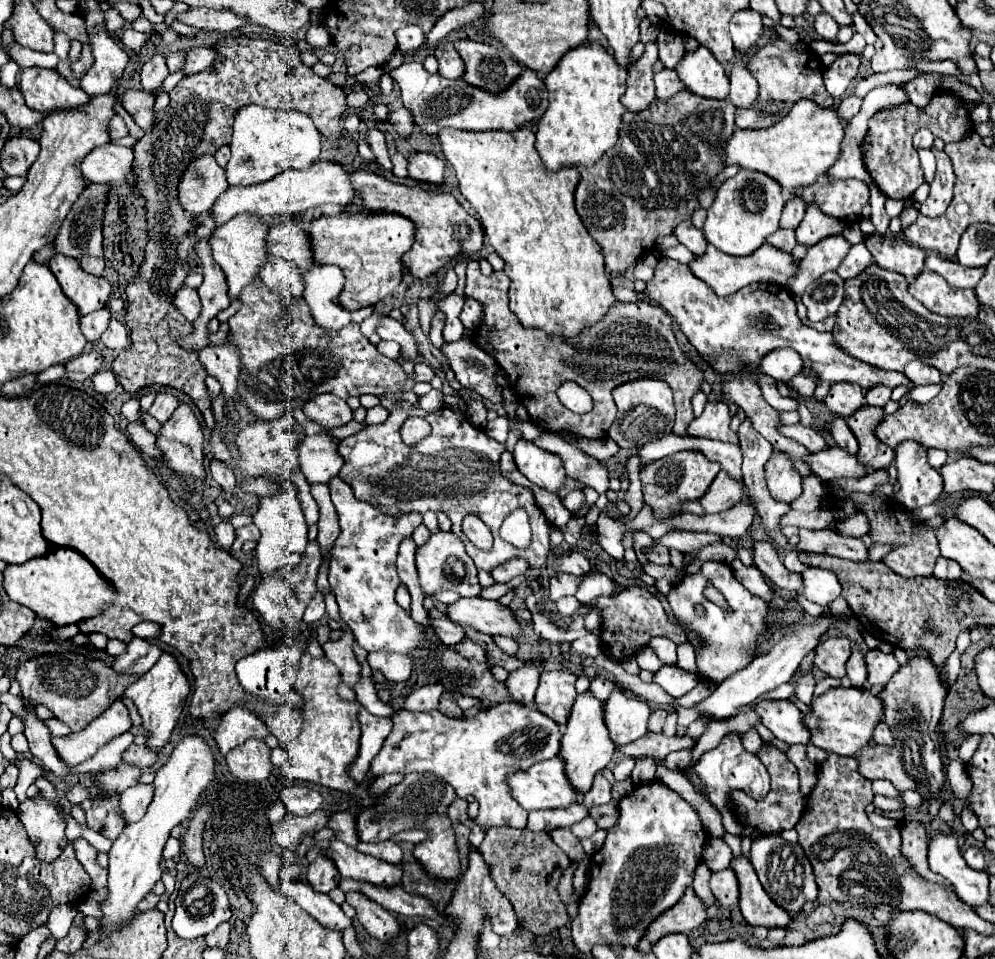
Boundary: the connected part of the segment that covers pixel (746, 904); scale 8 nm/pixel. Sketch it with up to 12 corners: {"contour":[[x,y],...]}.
{"contour":[[733,856],[739,910],[751,926],[787,926],[791,914],[763,890],[747,856]]}

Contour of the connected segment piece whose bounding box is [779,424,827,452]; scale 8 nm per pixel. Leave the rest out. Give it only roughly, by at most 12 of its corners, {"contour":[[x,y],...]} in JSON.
{"contour":[[803,424],[779,426],[809,452],[827,448],[823,436]]}

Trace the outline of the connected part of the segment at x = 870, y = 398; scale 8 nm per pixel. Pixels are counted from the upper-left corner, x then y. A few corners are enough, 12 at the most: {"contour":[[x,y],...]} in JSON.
{"contour":[[873,386],[865,400],[883,408],[891,398],[891,388]]}

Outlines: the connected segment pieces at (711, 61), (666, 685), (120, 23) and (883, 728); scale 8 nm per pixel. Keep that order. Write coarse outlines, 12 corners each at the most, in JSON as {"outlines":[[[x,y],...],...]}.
{"outlines":[[[705,46],[677,66],[685,88],[725,100],[729,78]],[[663,666],[653,682],[681,698],[699,682],[697,674]],[[117,10],[105,12],[105,26],[109,32],[117,32],[125,26],[125,20]],[[877,724],[873,730],[875,744],[893,744],[893,736],[889,732],[889,726]]]}

